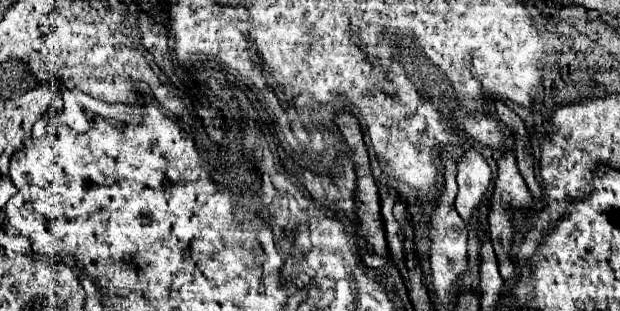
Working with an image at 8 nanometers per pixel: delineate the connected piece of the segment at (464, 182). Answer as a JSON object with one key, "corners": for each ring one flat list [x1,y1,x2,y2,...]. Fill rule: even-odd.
{"corners":[[470,149,458,161,456,181,458,181,456,209,460,217,468,223,478,213,484,193,488,191,490,185,490,167,476,149]]}

